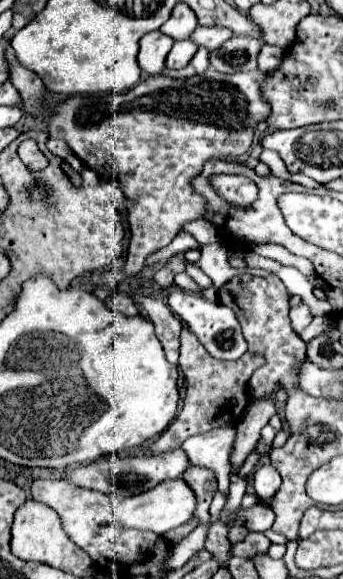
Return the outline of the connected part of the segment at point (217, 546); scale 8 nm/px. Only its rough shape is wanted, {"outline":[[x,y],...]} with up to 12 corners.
{"outline":[[215,523],[209,529],[205,549],[215,561],[227,563],[231,541],[227,527]]}

